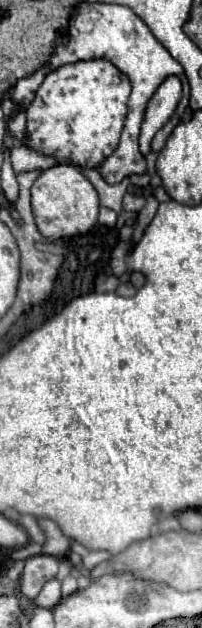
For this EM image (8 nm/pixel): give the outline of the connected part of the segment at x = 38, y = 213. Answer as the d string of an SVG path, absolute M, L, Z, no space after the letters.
M57 164L35 180L31 188L31 208L35 224L47 240L71 238L77 234L87 234L99 216L99 196L93 184L83 176L81 168L71 164Z

